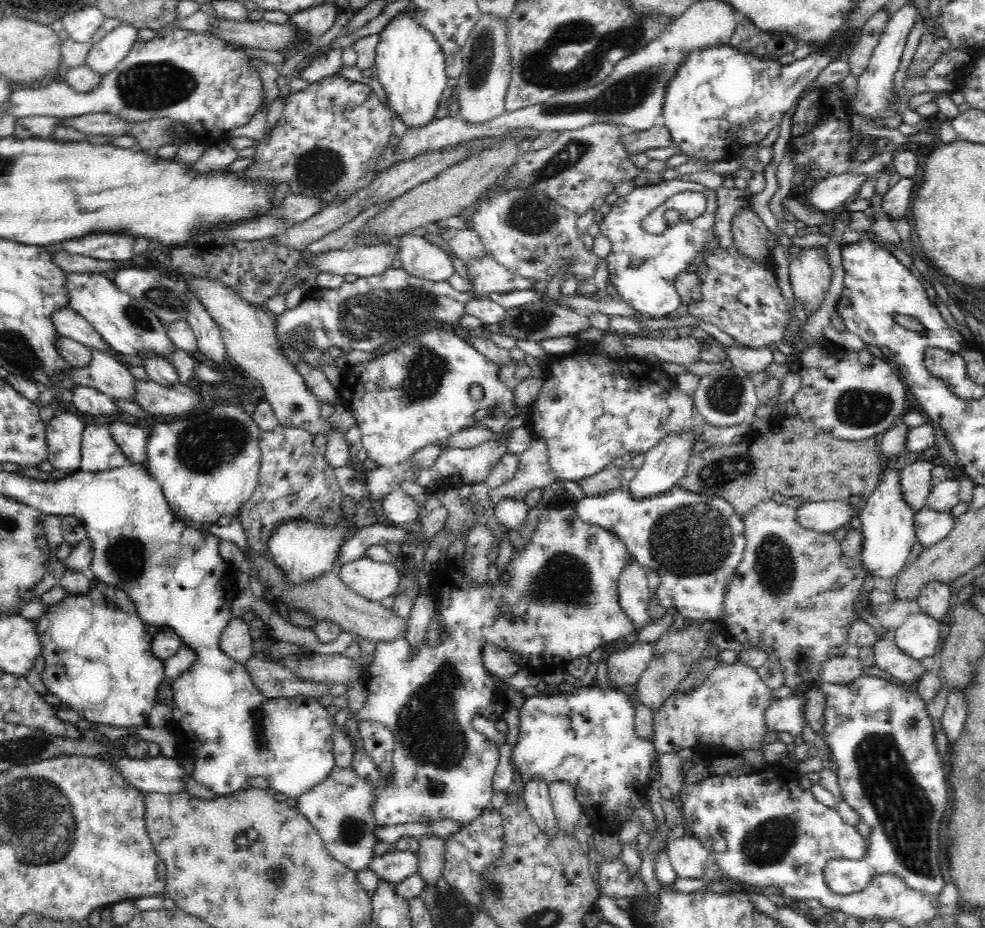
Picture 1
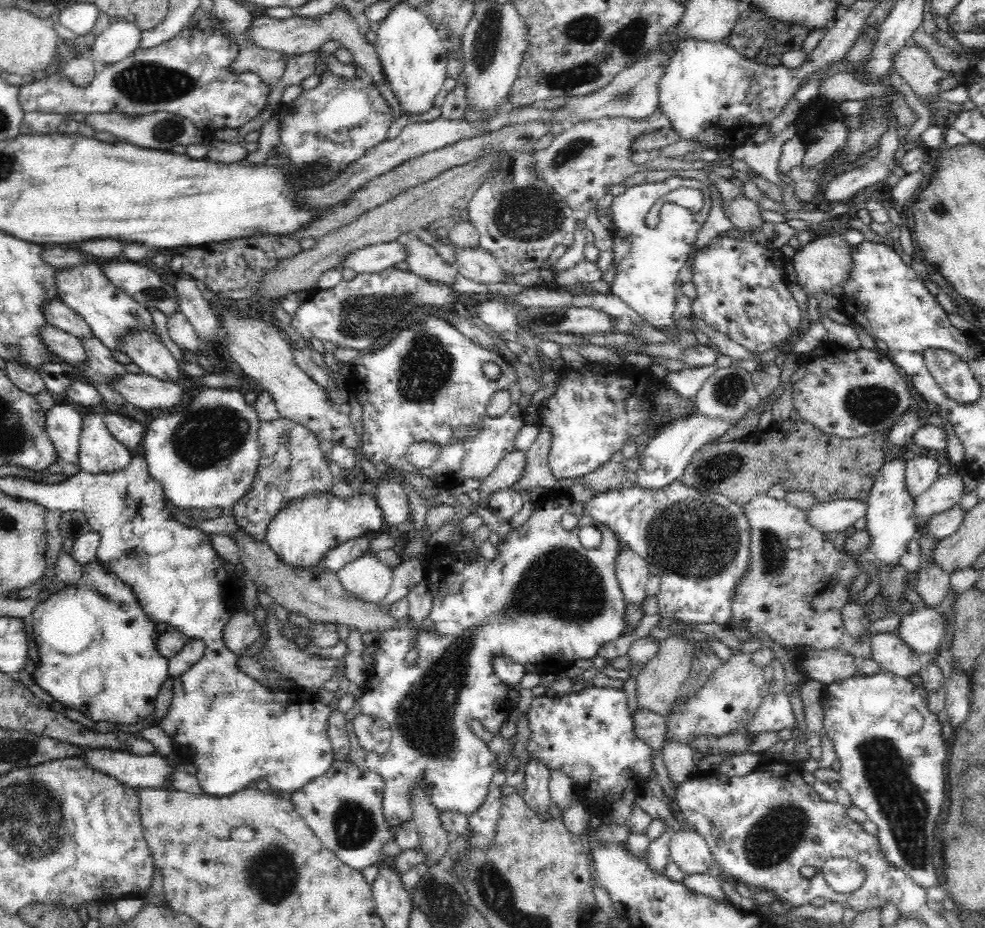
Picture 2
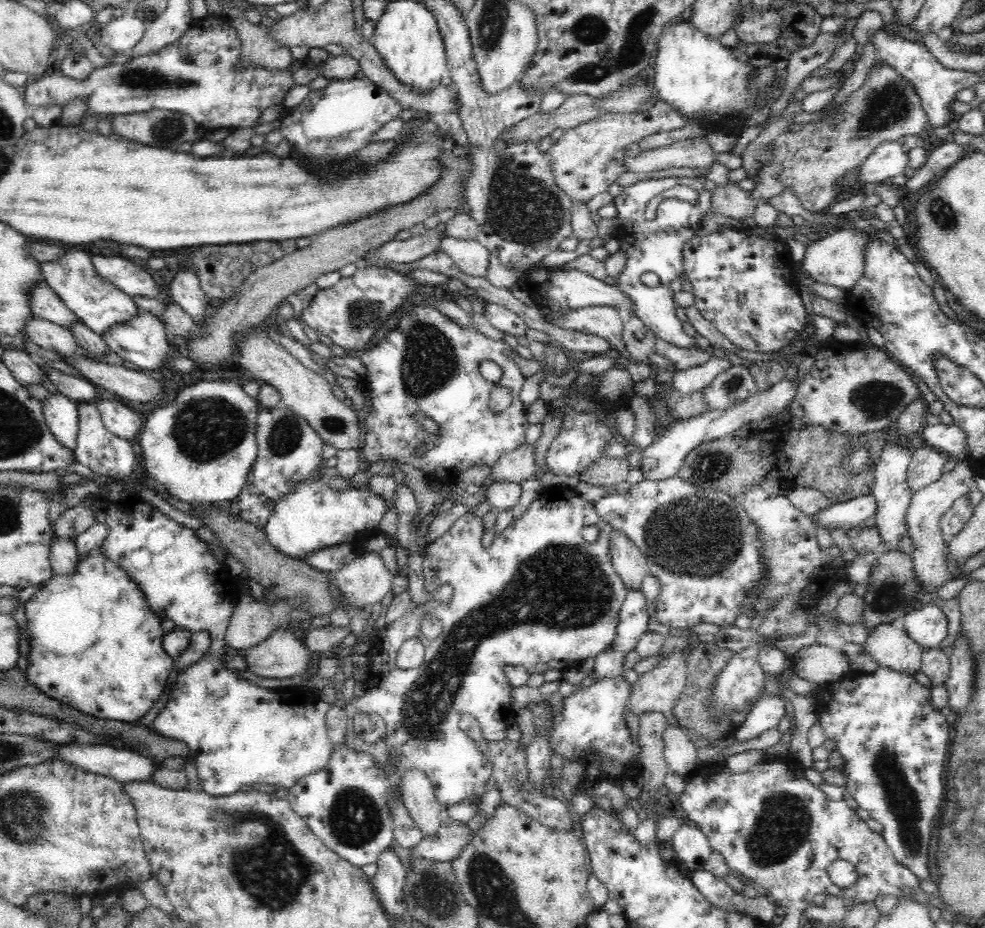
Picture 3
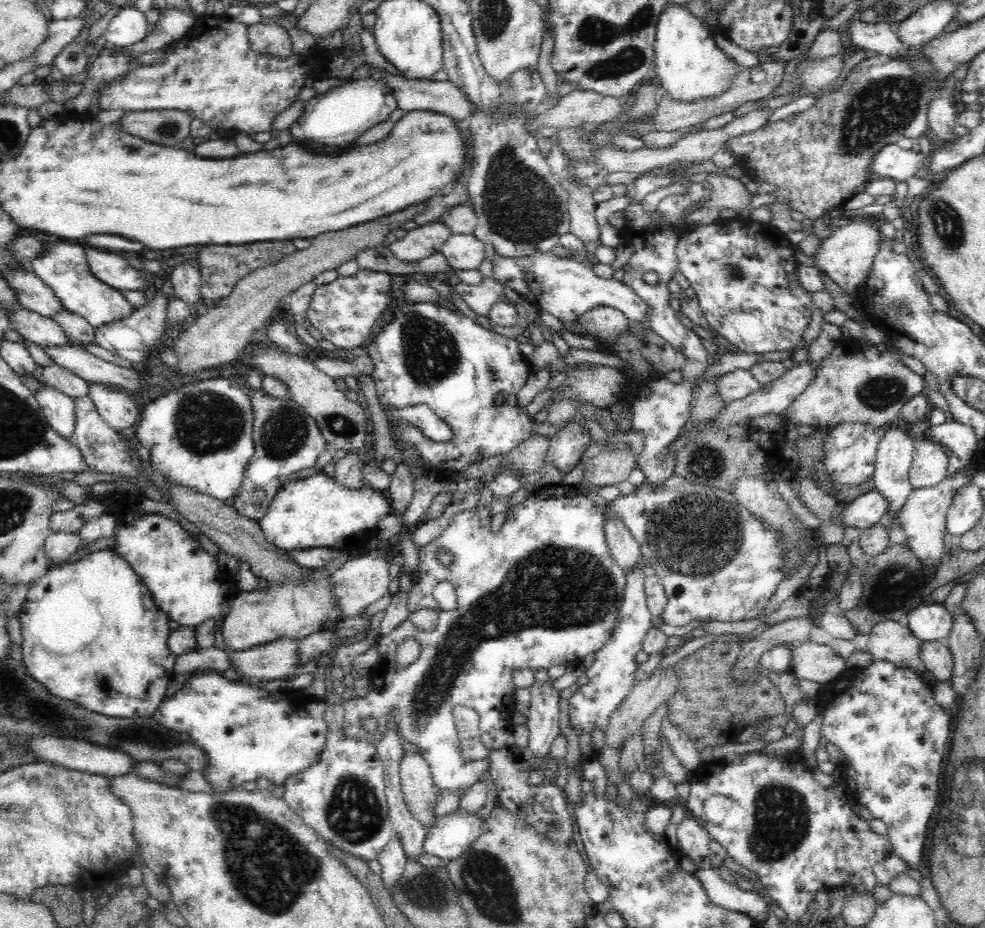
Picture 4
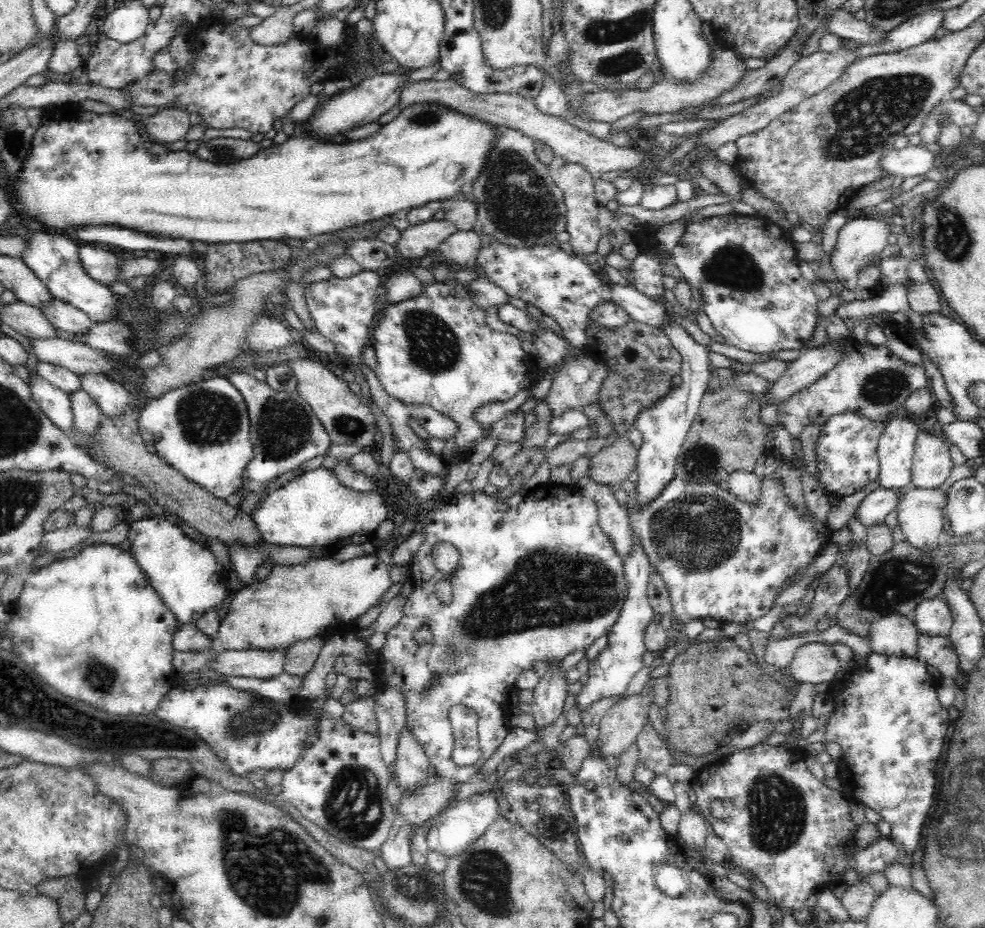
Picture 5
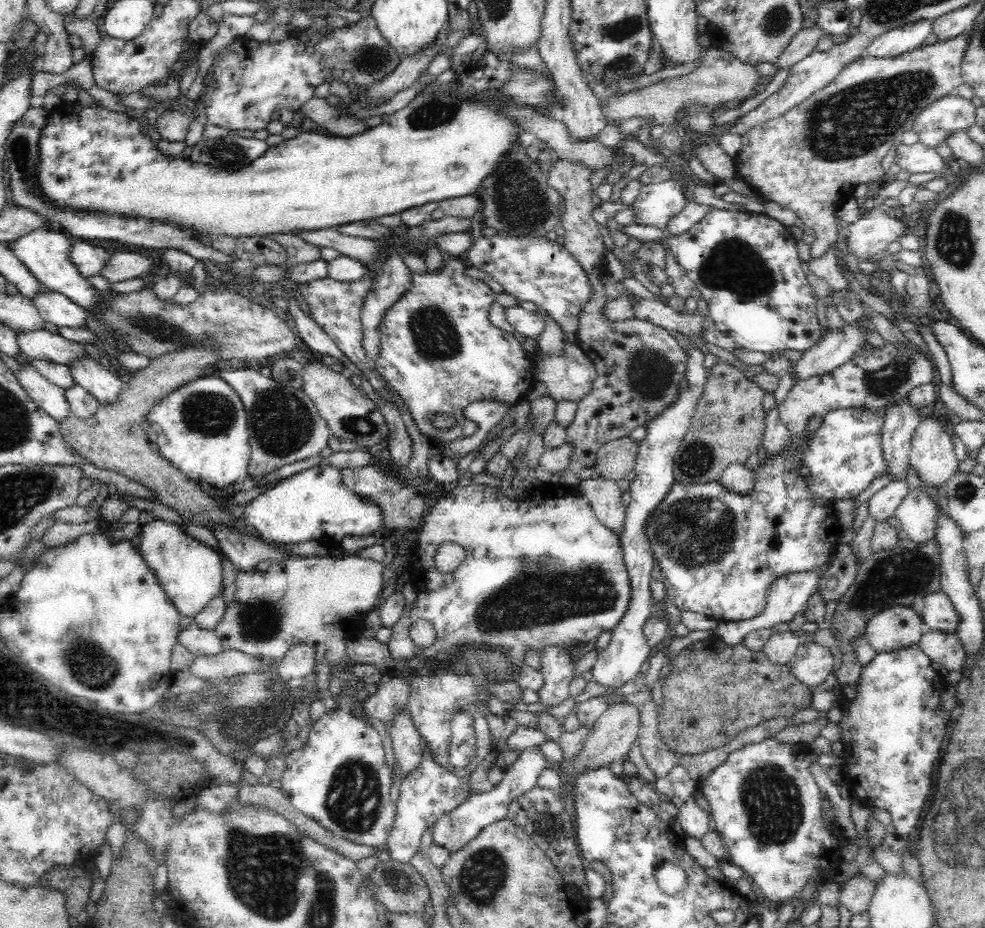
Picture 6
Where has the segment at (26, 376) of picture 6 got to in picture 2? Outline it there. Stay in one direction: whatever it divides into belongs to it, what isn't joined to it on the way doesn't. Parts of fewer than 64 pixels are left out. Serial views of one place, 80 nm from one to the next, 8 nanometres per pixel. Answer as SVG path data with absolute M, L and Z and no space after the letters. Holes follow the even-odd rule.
M56 404L45 414L45 431L57 449L57 462L79 464L79 444L83 419L68 404Z

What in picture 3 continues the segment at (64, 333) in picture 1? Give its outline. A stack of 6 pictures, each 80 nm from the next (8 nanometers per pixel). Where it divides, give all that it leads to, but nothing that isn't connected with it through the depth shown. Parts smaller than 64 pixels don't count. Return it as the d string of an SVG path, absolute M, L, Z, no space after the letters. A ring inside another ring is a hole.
M40 283L31 292L30 308L34 316L71 330L71 326L82 323L47 283Z

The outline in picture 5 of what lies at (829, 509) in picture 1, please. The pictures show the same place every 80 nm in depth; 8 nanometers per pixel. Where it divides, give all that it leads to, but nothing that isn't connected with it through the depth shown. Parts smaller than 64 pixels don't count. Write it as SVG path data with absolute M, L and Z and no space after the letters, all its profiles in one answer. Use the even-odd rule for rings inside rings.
M877 487L866 494L853 513L860 525L868 528L884 522L886 515L899 503L898 493Z

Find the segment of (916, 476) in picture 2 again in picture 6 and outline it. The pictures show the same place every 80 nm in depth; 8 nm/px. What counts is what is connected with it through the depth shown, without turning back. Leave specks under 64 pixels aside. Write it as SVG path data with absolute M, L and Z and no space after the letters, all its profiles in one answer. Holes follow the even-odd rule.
M926 416L916 428L911 440L912 450L910 451L911 468L918 474L919 480L927 488L939 488L945 485L952 476L957 473L959 461L954 455L952 447L952 435L946 432L944 421L936 420L934 416Z

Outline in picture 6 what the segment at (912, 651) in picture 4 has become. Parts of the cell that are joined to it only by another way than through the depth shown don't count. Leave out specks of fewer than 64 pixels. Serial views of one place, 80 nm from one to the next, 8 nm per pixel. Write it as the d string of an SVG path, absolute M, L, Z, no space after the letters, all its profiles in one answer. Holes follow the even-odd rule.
M900 605L881 611L868 620L865 634L877 653L894 652L919 644L924 625L918 612Z

